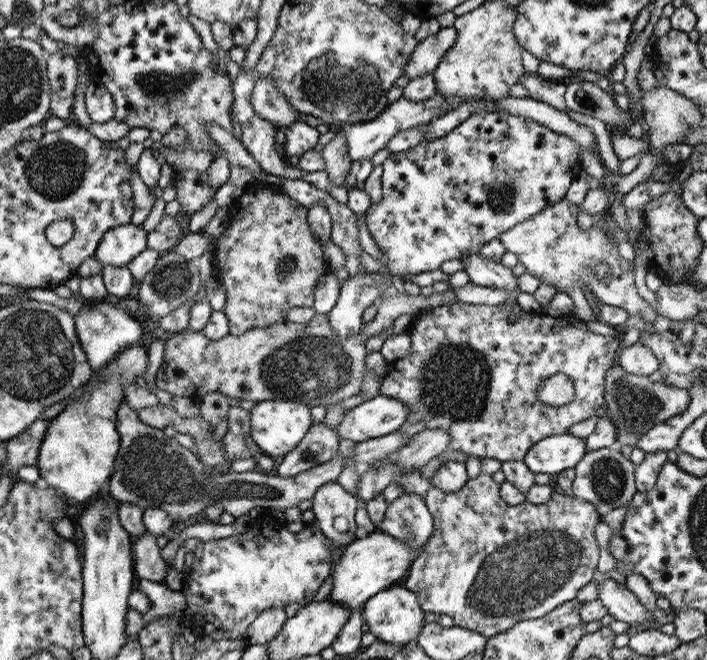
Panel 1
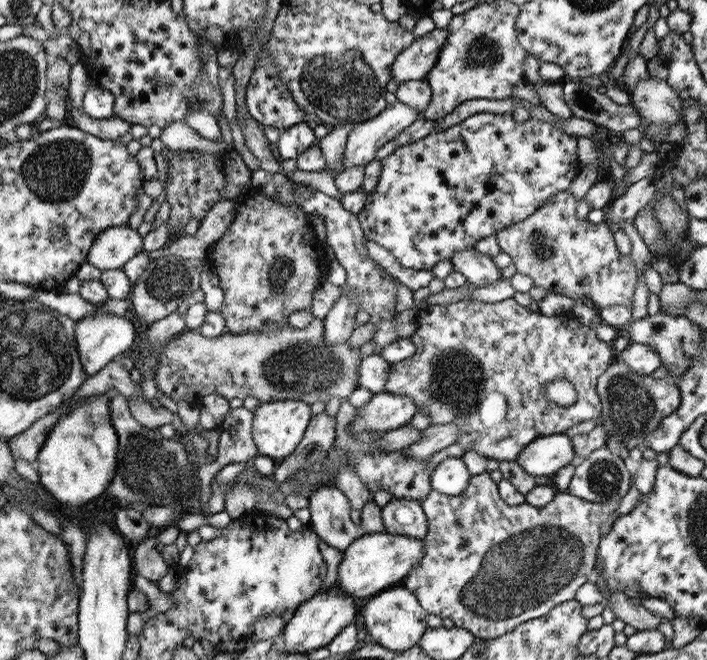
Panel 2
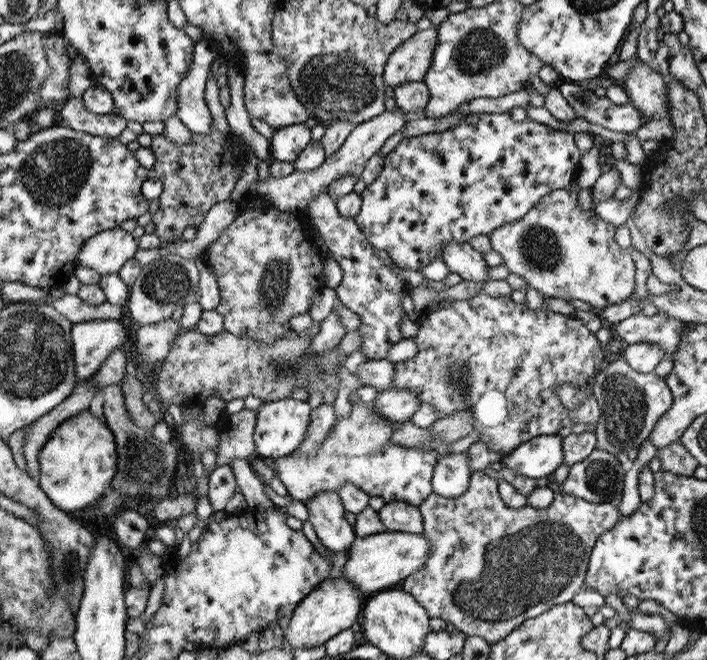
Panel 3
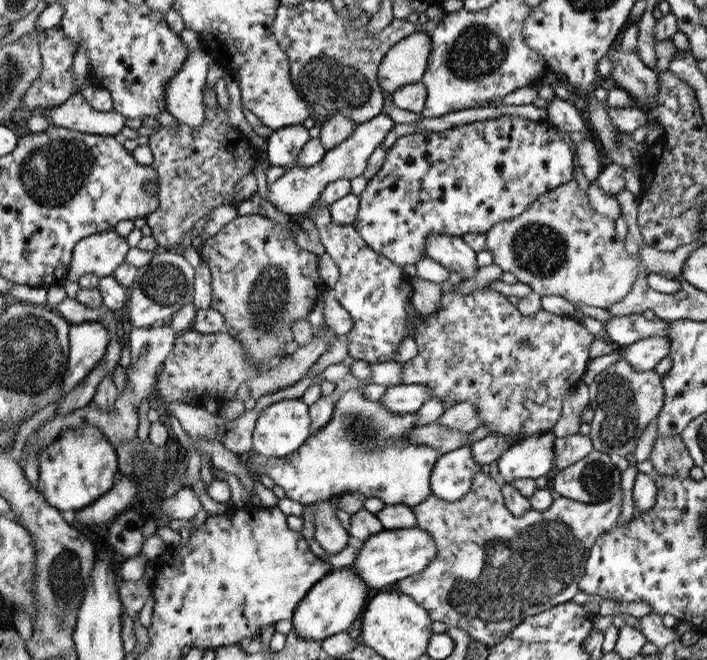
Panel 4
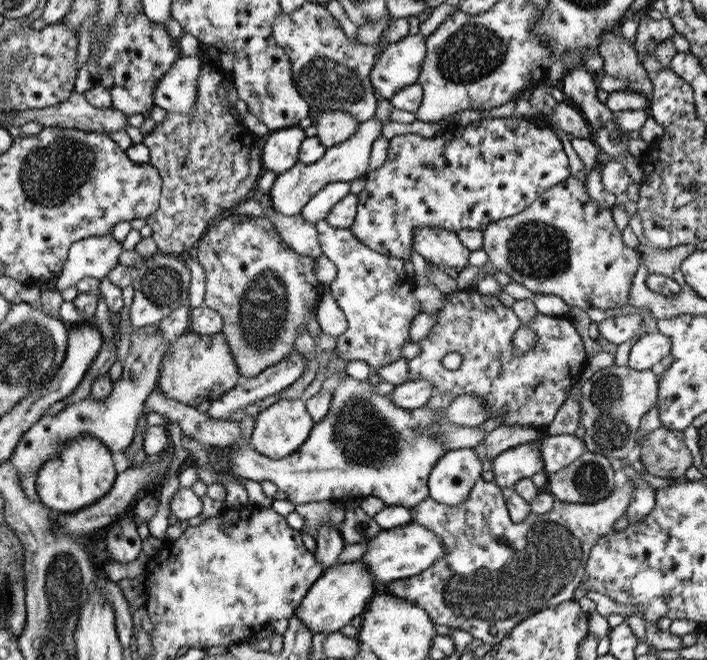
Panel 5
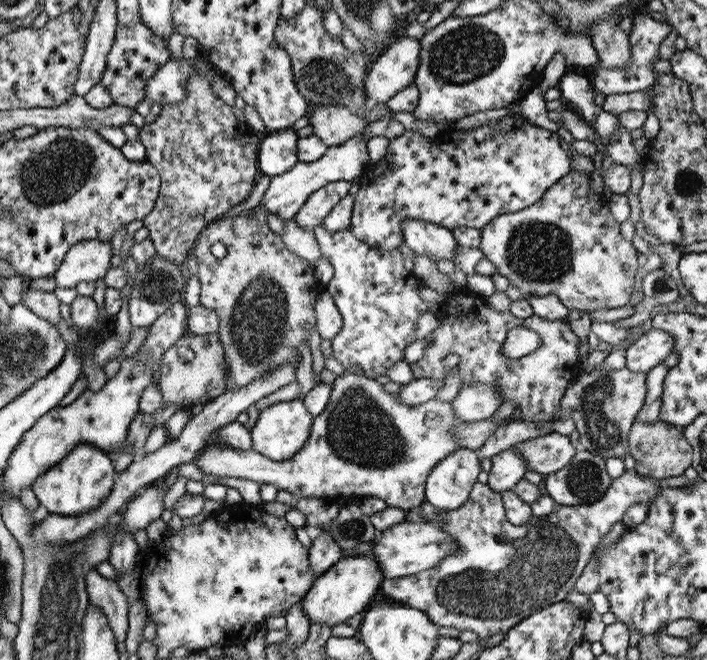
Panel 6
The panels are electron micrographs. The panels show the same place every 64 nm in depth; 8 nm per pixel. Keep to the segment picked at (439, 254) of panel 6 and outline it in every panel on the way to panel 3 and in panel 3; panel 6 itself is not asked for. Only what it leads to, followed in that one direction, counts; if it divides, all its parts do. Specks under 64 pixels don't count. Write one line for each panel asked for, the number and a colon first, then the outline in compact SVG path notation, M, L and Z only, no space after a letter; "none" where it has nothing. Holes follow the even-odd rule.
3: M447 242L441 250L441 260L449 268L449 272L459 274L463 280L471 282L481 282L487 276L487 264L479 252L475 252L469 244L457 244L457 242Z
4: M431 234L425 242L427 258L435 260L449 272L457 272L463 278L475 278L479 266L475 264L475 252L457 236Z
5: M413 228L413 252L439 268L455 268L457 272L461 272L465 266L469 266L469 250L457 240L457 234L447 232L443 228Z

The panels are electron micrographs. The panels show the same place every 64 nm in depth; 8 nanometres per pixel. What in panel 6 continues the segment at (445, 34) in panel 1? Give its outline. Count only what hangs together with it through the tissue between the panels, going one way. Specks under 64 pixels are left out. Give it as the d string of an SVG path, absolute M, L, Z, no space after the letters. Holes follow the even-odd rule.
M401 36L379 50L363 82L363 90L371 104L385 104L391 96L413 84L419 66L419 48L419 40Z

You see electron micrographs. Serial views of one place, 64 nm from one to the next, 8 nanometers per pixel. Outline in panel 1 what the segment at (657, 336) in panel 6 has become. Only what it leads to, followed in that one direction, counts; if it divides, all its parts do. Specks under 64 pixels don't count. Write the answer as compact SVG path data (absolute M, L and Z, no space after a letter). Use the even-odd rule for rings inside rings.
M639 342L621 348L617 352L615 364L619 368L625 368L625 372L635 376L635 378L647 378L647 376L651 376L653 372L657 372L661 368L661 362L651 352L651 348L639 344Z

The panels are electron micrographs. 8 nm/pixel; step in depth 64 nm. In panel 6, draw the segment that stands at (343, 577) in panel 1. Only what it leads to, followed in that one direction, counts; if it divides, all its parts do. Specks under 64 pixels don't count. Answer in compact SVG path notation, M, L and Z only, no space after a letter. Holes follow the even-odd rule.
M421 518L417 520L405 520L403 524L395 524L389 530L377 532L375 544L369 550L369 556L377 560L383 580L385 578L405 578L413 576L417 572L425 572L429 568L435 568L441 560L455 554L459 550L459 544L441 528L435 528L437 524L429 524Z

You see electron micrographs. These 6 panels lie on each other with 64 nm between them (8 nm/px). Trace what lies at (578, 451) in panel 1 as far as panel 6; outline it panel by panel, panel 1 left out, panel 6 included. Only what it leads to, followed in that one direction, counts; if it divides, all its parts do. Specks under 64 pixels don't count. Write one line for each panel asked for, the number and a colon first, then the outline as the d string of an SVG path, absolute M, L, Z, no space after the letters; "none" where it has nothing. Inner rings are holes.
2: M565 434L537 438L517 454L515 462L531 476L549 476L573 462L571 438Z
3: M539 436L533 440L523 442L511 454L501 458L509 470L527 476L527 478L545 478L547 474L555 472L557 466L563 464L561 456L561 436Z
4: M549 432L543 436L521 438L521 442L509 446L495 462L503 482L509 484L513 478L535 480L553 470L553 440L555 436Z
5: M543 436L537 438L537 440L529 440L529 444L515 446L515 448L511 448L511 450L505 450L505 452L501 452L499 456L495 456L491 470L493 470L493 482L495 482L499 488L513 488L515 482L519 482L519 480L523 480L523 478L531 478L531 476L537 474L537 472L543 472L543 460L541 460L541 454L539 454L539 450L537 450L537 442L539 442L539 440L543 440Z
6: M515 450L499 452L491 458L491 470L487 476L487 486L493 492L501 494L505 490L511 490L527 470L529 470L527 460L521 458L519 452L515 452Z

